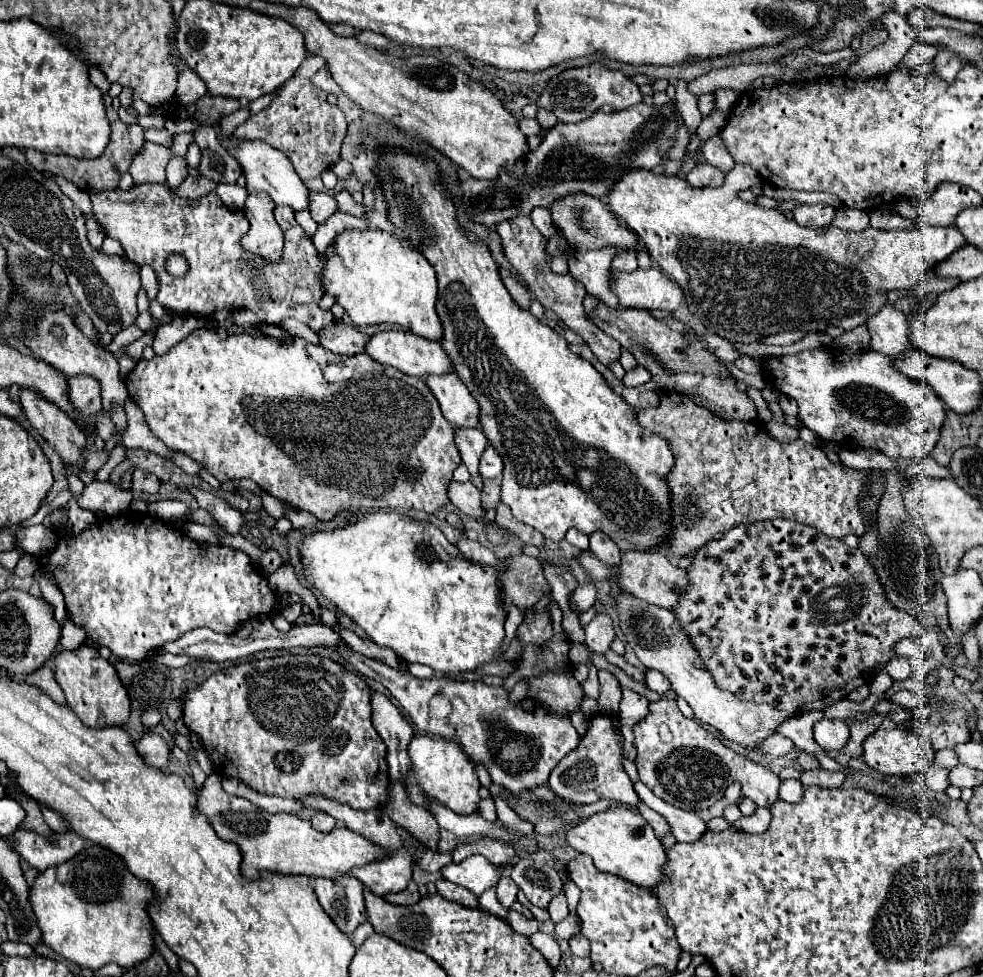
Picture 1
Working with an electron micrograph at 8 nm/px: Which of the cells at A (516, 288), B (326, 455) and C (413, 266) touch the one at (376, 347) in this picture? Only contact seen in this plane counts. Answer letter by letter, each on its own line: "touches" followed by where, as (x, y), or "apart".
A: apart
B: touches (391, 367)
C: touches (419, 335)

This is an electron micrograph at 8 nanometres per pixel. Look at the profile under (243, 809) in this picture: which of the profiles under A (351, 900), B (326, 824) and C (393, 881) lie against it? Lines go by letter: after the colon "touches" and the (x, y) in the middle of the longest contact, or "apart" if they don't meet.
A: touches (330, 878)
B: touches (321, 831)
C: touches (366, 863)

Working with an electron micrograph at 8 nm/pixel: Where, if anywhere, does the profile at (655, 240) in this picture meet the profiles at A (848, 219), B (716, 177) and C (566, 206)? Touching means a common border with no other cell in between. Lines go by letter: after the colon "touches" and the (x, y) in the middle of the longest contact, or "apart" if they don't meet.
A: touches (849, 228)
B: touches (704, 186)
C: touches (627, 225)

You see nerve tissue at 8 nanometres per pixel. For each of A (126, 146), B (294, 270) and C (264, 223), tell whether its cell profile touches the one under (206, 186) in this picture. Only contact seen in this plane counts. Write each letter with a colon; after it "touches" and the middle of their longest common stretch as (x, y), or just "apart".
A: apart
B: touches (191, 198)
C: apart

